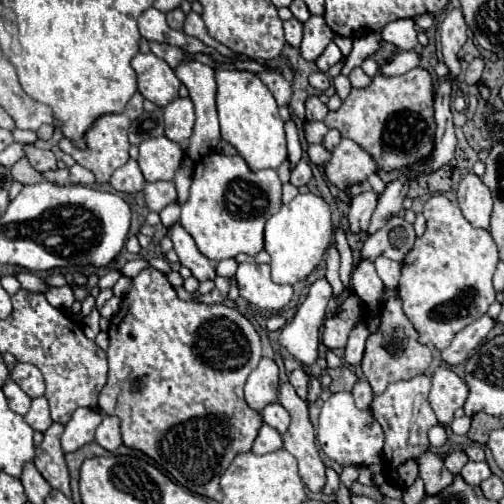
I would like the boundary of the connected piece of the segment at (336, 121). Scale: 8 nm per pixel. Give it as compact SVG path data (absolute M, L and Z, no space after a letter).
M415 67L397 77L375 75L369 87L351 89L343 105L325 117L327 127L335 127L341 137L357 141L369 151L377 165L385 171L405 169L417 159L423 159L433 149L435 119L433 119L433 81L431 75Z

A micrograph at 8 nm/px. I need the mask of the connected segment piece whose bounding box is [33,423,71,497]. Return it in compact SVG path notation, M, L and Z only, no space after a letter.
M53 423L47 431L45 431L45 439L43 443L35 449L35 467L39 469L39 473L47 479L47 483L53 489L63 491L67 497L71 497L71 489L69 489L69 473L67 473L67 465L63 459L63 451L61 451L61 433L63 433L63 425L61 423Z

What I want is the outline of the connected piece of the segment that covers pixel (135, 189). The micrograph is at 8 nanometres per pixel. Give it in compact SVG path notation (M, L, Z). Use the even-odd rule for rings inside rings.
M129 159L123 167L119 167L113 175L111 175L111 187L115 191L121 193L139 193L145 185L145 177L137 165L137 161Z

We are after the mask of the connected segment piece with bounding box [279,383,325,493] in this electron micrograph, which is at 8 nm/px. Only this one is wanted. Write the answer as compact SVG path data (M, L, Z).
M291 383L281 385L279 403L291 415L291 425L283 433L283 447L299 461L299 475L309 491L319 493L325 487L325 465L315 445L315 431L309 421L309 405L297 397Z

